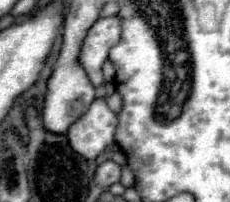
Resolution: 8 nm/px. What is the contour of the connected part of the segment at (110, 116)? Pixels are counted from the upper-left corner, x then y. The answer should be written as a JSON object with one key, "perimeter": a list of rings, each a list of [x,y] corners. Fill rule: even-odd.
{"perimeter":[[[97,98],[89,110],[69,128],[69,146],[83,158],[95,160],[115,140],[117,116],[103,98]]]}

